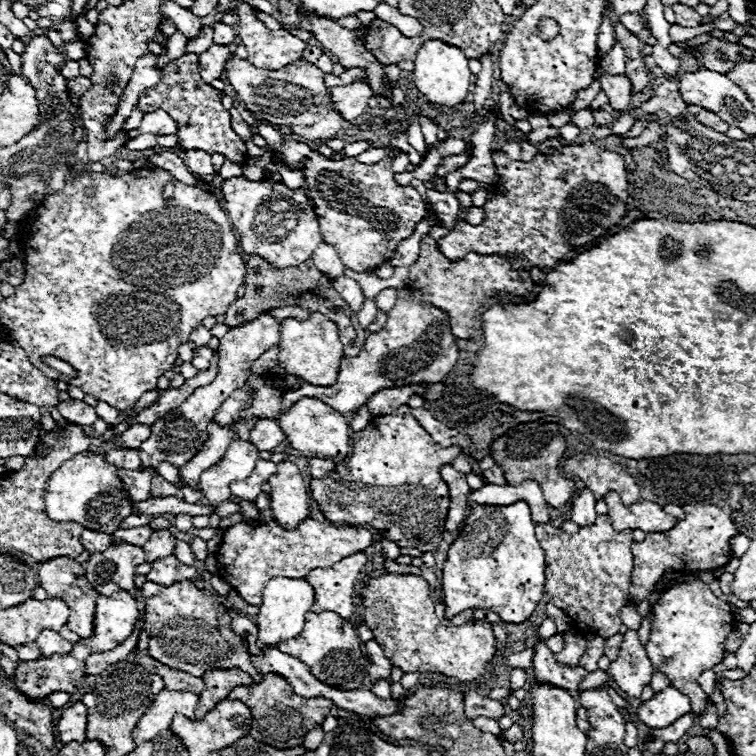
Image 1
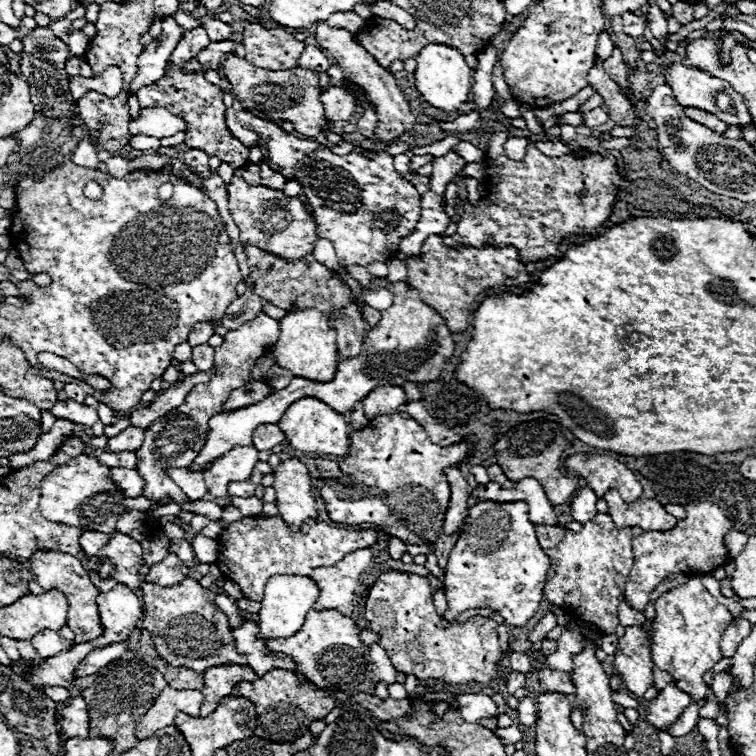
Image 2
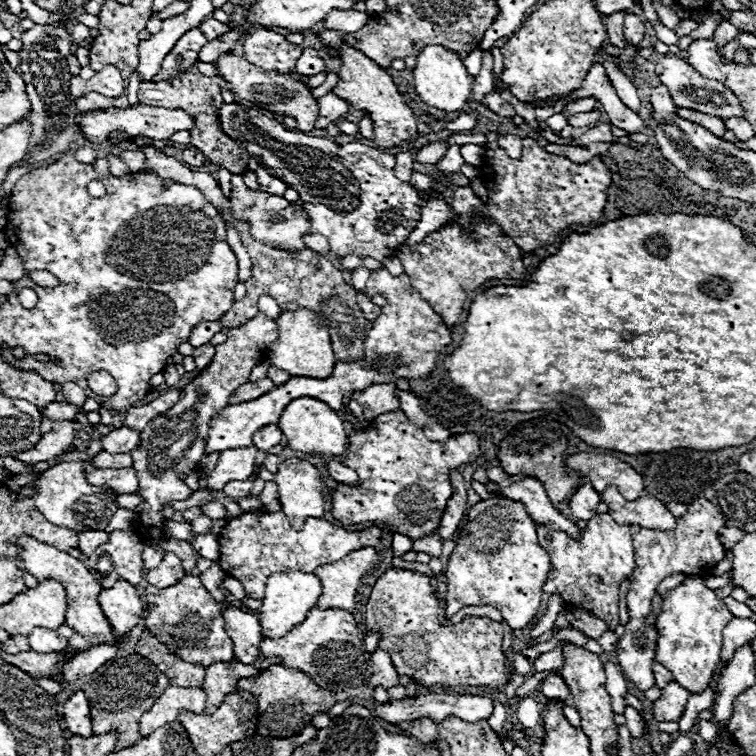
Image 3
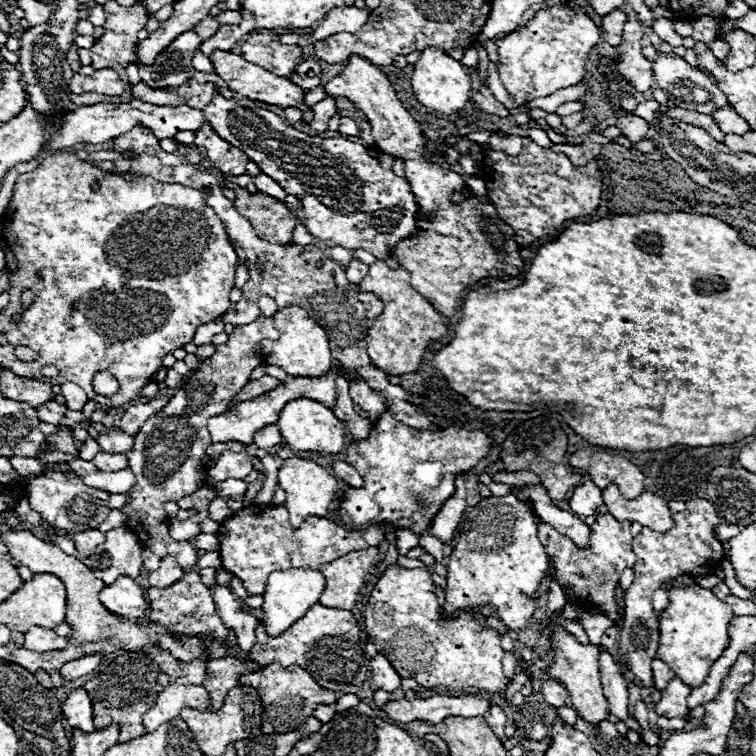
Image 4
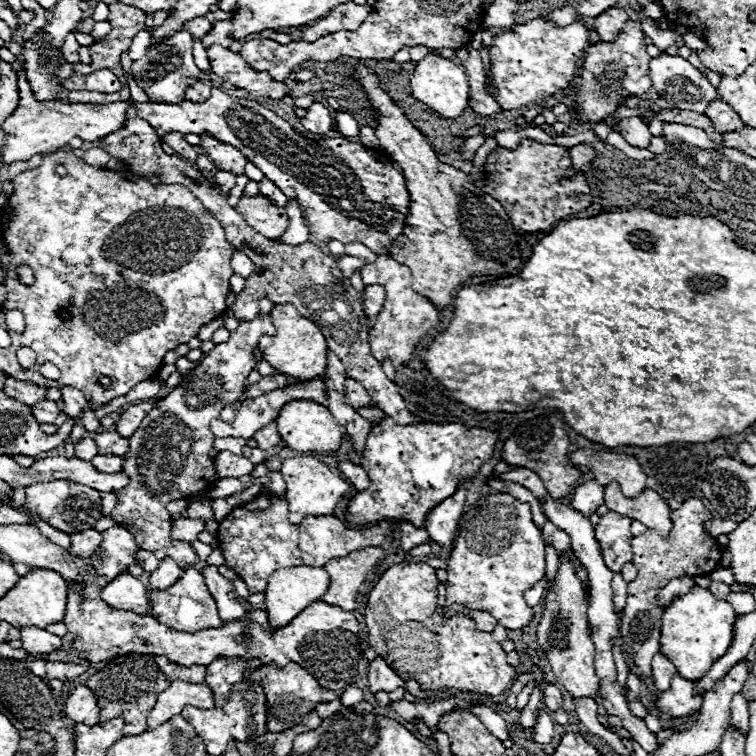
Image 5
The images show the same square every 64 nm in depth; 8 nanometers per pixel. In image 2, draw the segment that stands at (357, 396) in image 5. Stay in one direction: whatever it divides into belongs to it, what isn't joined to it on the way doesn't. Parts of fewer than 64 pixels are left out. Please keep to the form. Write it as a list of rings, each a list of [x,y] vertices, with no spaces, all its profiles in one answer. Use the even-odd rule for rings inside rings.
[[[380,386],[372,390],[364,400],[364,412],[372,420],[380,414],[394,414],[406,402],[406,392],[400,386]]]

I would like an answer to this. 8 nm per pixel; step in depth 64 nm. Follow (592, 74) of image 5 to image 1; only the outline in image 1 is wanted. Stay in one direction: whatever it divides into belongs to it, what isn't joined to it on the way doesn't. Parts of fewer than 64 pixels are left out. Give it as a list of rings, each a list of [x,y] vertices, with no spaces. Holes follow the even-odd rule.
[[[624,14],[620,16],[620,24],[626,26],[626,30],[630,30],[632,34],[638,34],[640,30],[646,28],[646,20],[642,14]]]

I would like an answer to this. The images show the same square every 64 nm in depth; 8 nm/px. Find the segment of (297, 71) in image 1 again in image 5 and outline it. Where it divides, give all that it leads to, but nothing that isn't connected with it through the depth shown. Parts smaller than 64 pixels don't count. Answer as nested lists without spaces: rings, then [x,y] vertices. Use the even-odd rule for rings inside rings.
[[[218,44],[210,46],[206,54],[212,66],[210,72],[220,76],[224,82],[230,82],[236,88],[246,90],[248,94],[254,94],[254,96],[266,96],[272,100],[282,100],[286,96],[288,86],[284,82],[276,82],[268,78],[268,74],[260,74],[252,70],[252,66],[248,66],[248,62],[240,58],[240,54],[228,48],[222,48]]]

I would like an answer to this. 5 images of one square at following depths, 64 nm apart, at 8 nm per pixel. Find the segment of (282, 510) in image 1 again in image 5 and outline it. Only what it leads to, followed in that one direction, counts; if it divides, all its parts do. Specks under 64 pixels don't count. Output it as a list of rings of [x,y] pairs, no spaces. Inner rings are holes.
[[[312,456],[286,458],[282,462],[280,474],[286,482],[286,502],[290,508],[288,518],[292,524],[300,524],[306,516],[328,516],[328,514],[332,514],[338,500],[350,492],[350,484],[342,476],[334,474],[324,462],[320,462]]]

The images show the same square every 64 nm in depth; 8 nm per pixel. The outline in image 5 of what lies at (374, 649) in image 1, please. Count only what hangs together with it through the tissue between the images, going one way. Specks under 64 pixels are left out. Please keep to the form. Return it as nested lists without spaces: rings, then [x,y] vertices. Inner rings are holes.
[[[374,658],[370,662],[370,670],[368,670],[368,682],[370,682],[370,688],[372,692],[392,692],[396,688],[404,688],[404,680],[386,664],[384,658]]]

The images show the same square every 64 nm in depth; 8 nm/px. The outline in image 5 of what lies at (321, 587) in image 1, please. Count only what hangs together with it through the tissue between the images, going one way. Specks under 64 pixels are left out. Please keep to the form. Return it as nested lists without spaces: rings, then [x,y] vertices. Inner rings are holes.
[[[372,546],[328,562],[324,570],[328,570],[330,574],[330,586],[320,600],[350,612],[356,610],[356,594],[364,584],[368,572],[382,558],[384,558],[384,550],[380,546]]]

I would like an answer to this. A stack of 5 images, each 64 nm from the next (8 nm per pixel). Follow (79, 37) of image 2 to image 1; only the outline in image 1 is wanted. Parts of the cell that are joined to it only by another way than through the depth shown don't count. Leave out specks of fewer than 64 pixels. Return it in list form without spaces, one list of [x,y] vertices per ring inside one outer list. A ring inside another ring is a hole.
[[[78,38],[64,44],[64,54],[66,54],[66,58],[70,58],[70,60],[82,58],[84,52],[86,52],[86,44],[84,44],[82,40],[78,40]]]

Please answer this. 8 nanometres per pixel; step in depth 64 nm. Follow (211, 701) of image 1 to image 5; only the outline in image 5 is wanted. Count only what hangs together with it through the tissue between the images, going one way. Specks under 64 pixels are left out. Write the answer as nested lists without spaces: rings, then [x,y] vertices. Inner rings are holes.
[[[216,658],[206,668],[206,680],[208,686],[212,686],[212,694],[216,698],[216,708],[224,706],[230,696],[230,688],[236,682],[242,682],[242,674],[248,668],[260,668],[260,660],[246,660],[246,658]]]

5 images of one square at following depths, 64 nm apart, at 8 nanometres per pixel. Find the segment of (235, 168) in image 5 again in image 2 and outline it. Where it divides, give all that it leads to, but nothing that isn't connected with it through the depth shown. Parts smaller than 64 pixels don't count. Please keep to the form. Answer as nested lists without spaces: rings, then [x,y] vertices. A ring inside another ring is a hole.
[[[192,58],[192,62],[186,62],[184,66],[168,66],[168,72],[164,78],[160,78],[158,84],[154,86],[144,86],[138,90],[138,100],[142,108],[156,108],[164,106],[166,110],[172,110],[172,114],[180,114],[184,122],[188,122],[186,130],[186,140],[184,144],[188,148],[200,148],[208,156],[220,154],[222,160],[226,160],[234,168],[242,168],[248,164],[248,148],[232,136],[232,132],[226,126],[226,106],[222,102],[222,88],[210,84],[202,72],[200,72],[200,62]]]

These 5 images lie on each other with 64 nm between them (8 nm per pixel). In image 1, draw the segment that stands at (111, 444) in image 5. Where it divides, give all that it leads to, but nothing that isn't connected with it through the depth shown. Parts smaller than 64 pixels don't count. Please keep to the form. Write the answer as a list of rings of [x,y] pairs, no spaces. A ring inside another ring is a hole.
[[[132,424],[122,436],[120,440],[116,442],[120,448],[140,448],[140,444],[144,440],[148,440],[152,434],[152,428],[150,426],[144,426],[144,424]]]

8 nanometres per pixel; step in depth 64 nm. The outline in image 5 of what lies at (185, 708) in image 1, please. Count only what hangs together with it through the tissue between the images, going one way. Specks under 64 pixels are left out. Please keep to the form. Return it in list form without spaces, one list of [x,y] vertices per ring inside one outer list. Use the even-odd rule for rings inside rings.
[[[172,680],[170,686],[158,694],[154,708],[148,714],[148,730],[168,722],[172,716],[180,714],[184,706],[196,708],[214,708],[214,694],[206,684],[186,684]]]

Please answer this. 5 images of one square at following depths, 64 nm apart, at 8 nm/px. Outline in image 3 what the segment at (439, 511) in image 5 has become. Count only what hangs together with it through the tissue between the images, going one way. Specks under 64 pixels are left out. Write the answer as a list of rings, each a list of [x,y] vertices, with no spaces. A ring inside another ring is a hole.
[[[450,470],[450,482],[452,482],[452,498],[448,500],[448,506],[442,514],[440,530],[438,530],[438,534],[444,540],[452,538],[452,534],[458,530],[460,520],[464,518],[464,514],[468,510],[468,506],[466,506],[466,484],[464,484],[462,474],[458,470]]]

